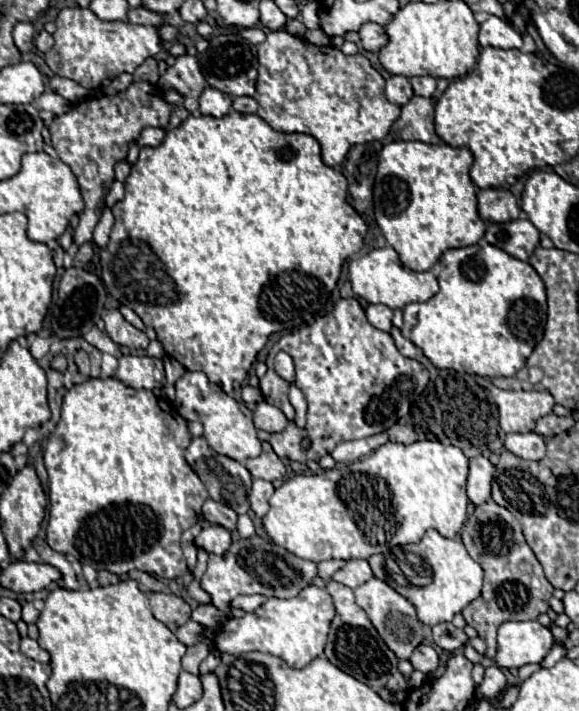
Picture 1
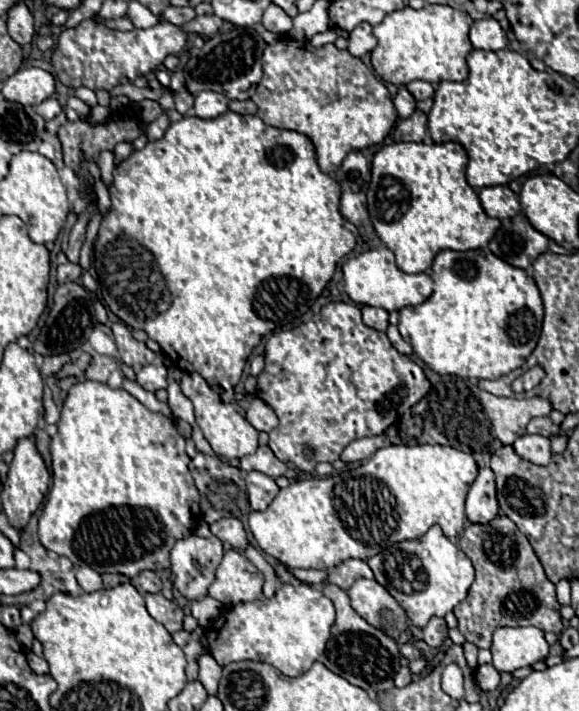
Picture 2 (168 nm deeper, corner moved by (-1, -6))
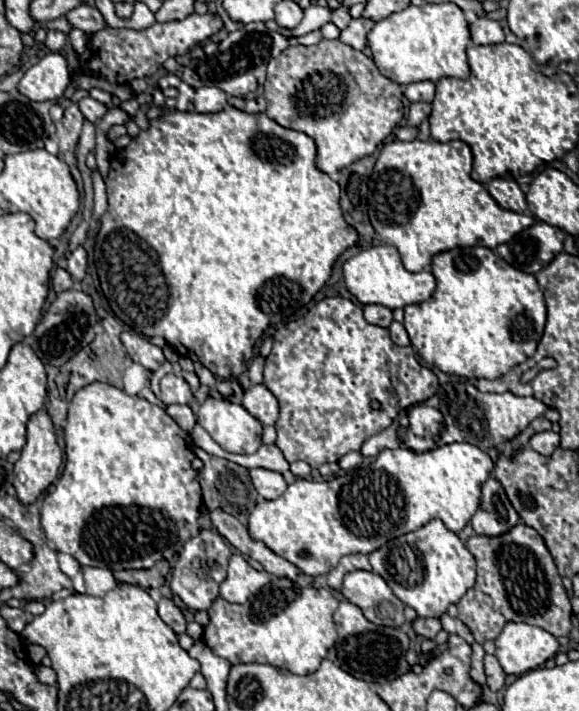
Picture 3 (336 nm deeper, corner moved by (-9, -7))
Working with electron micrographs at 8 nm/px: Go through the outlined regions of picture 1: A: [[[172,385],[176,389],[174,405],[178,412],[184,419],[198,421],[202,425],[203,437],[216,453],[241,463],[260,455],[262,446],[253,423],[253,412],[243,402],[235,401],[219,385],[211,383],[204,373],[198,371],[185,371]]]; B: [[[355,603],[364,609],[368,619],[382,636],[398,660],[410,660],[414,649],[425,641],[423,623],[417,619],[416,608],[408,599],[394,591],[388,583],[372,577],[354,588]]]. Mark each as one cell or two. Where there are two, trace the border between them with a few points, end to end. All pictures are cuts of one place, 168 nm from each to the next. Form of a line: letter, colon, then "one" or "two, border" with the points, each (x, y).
A: one
B: one

